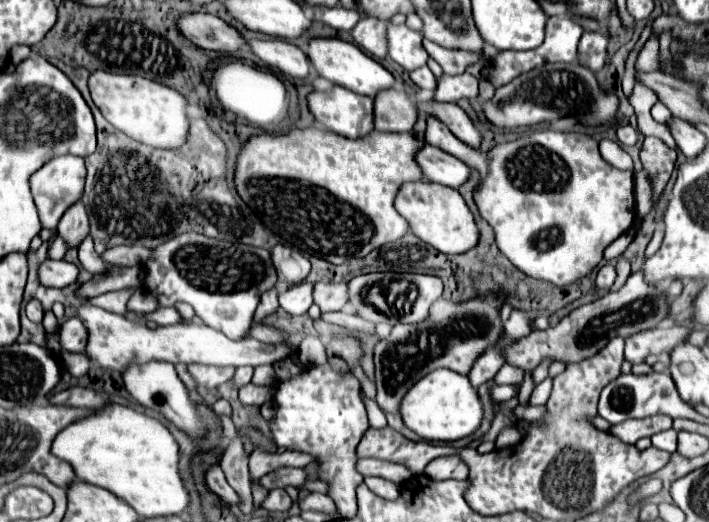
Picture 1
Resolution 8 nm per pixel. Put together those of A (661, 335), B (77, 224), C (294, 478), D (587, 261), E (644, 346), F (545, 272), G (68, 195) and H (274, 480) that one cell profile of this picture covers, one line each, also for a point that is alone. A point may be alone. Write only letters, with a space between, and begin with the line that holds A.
A E
B
C H
D F
G

